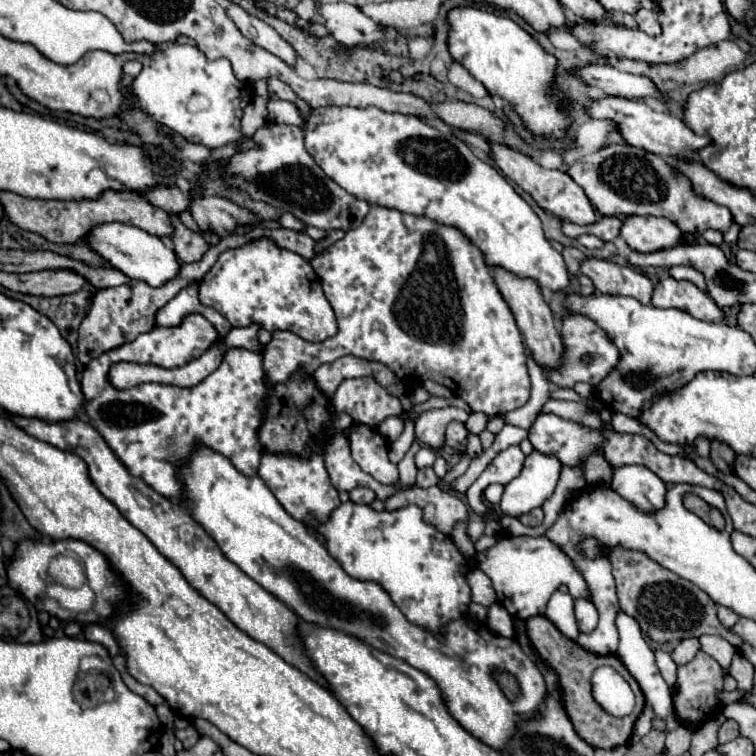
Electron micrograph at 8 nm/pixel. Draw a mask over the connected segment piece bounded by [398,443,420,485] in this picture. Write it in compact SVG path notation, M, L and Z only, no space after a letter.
M414 443L410 447L410 451L404 455L404 459L398 463L398 469L400 469L400 483L402 485L412 485L416 481L416 473L418 473L418 467L414 463L414 455L416 451L420 449L418 443Z

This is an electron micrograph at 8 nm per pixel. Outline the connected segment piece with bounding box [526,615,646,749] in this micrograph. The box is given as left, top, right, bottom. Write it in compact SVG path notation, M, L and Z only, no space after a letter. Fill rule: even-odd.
M538 615L538 617L530 617L526 621L526 631L528 631L528 637L530 637L530 643L532 647L536 649L536 653L558 673L560 677L560 687L562 687L562 699L564 699L564 709L576 729L576 733L586 741L590 743L592 747L602 747L602 749L612 749L612 747L618 747L618 745L624 745L630 735L632 735L632 727L640 715L640 711L644 709L646 705L646 699L644 699L644 693L638 685L638 681L630 675L630 671L624 667L624 663L616 657L616 655L596 655L596 653L590 653L586 651L584 647L580 647L576 641L564 637L560 633L560 629L556 629L556 625L552 625L552 621L548 621L546 617ZM602 665L610 665L614 667L632 687L632 691L636 693L636 707L634 711L628 715L628 717L612 717L610 713L604 713L604 709L600 709L600 705L596 705L596 699L592 697L592 673L602 667Z

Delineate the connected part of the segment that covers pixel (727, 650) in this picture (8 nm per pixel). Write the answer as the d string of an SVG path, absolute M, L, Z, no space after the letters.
M702 635L702 637L700 637L700 645L702 645L702 649L704 649L710 657L714 657L714 659L720 663L724 675L728 675L732 657L734 657L734 653L736 653L734 645L730 645L730 643L728 643L724 637L720 637L720 635Z

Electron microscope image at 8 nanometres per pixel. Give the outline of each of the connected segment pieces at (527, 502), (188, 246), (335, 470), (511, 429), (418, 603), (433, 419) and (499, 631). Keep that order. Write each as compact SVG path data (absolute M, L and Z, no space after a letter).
M530 453L524 469L504 487L500 509L504 515L520 517L534 507L540 507L554 491L562 463L544 453Z
M176 215L170 219L170 223L172 223L172 227L174 227L170 239L172 239L172 243L174 243L174 253L176 253L176 257L178 257L182 263L198 261L198 259L206 253L206 249L210 247L210 245L206 243L206 239L204 239L202 235L198 235L198 233L186 229Z
M344 433L332 435L324 451L324 461L326 461L330 481L338 491L352 491L356 487L368 487L378 495L380 501L386 501L386 497L396 491L396 485L382 485L356 465L356 461L350 457L350 445Z
M506 423L506 425L502 427L502 431L496 435L496 439L494 439L490 451L498 453L498 451L502 451L502 449L506 449L506 447L510 447L510 445L518 445L522 439L526 439L526 435L528 435L526 429Z
M346 501L338 505L332 511L332 517L316 529L316 535L328 549L328 553L342 565L342 569L356 577L356 579L370 579L380 583L392 597L392 601L398 605L398 609L412 621L414 625L424 625L424 629L440 629L440 625L448 625L448 621L454 621L456 617L466 617L468 607L472 603L470 585L466 581L470 567L470 559L460 553L456 543L450 535L442 533L434 525L424 521L424 511L418 505L406 505L394 511L374 511L370 505L352 503Z
M444 407L444 409L428 409L414 417L416 441L428 445L432 449L440 449L444 445L444 431L452 421L466 421L468 413L458 407Z
M492 603L488 607L488 627L496 635L514 637L514 617L498 603Z

